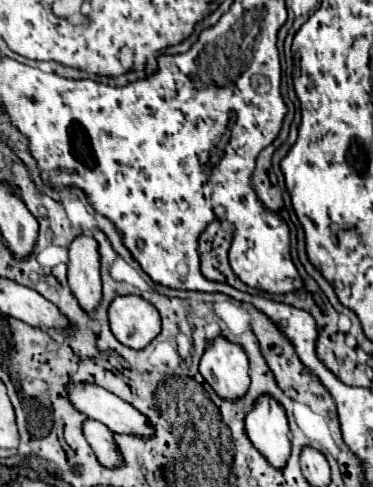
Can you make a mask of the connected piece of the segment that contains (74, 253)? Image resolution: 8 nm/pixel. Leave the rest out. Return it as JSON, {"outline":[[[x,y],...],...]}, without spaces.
{"outline":[[[77,237],[69,247],[69,287],[85,313],[93,313],[101,303],[99,251],[93,237]]]}

